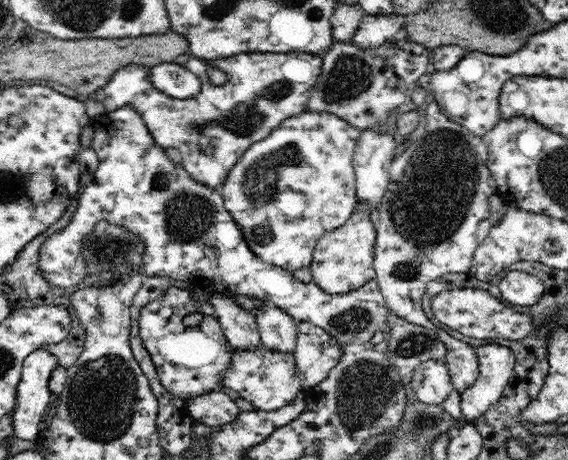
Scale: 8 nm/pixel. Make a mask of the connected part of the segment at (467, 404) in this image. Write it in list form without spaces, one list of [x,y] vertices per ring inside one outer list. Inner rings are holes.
[[[485,342],[474,349],[479,360],[479,378],[472,384],[470,389],[461,394],[462,419],[468,420],[468,422],[483,416],[488,408],[502,399],[504,388],[506,388],[509,379],[513,376],[515,367],[515,356],[511,348],[506,348],[499,344],[496,346],[492,342]]]

